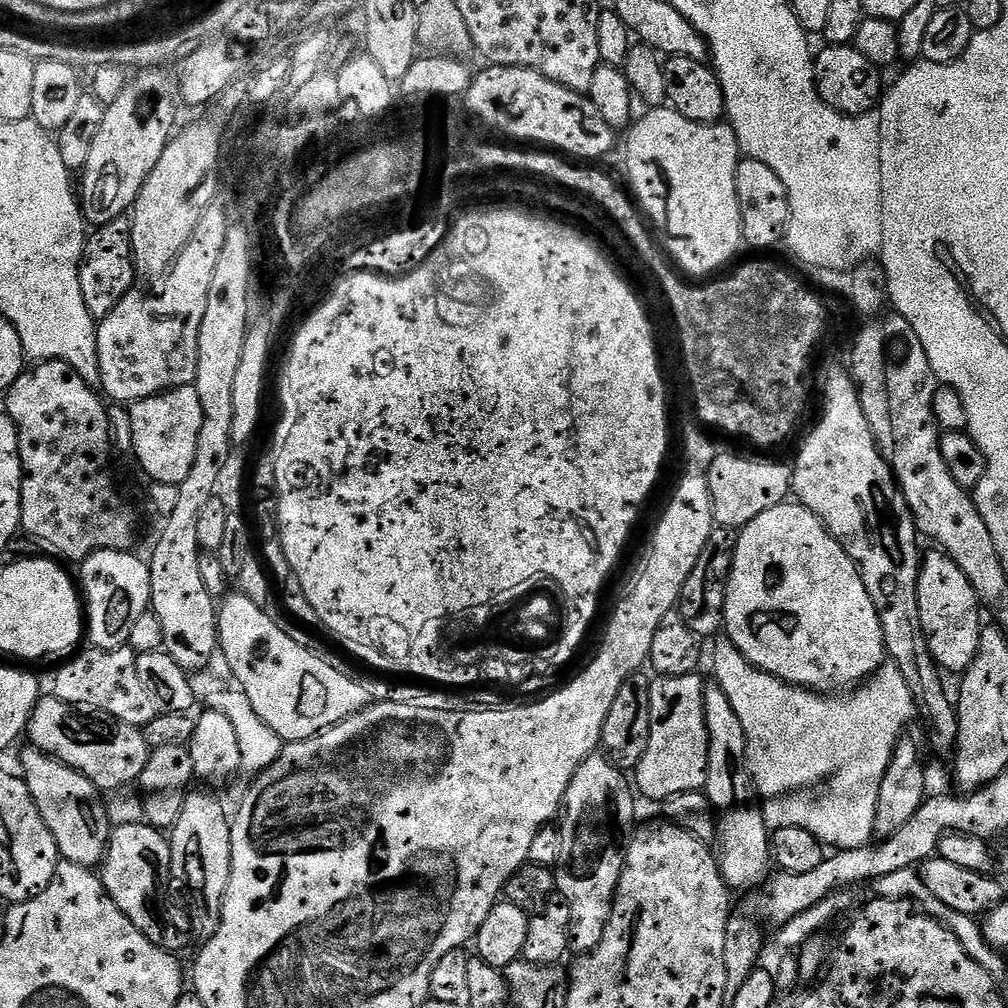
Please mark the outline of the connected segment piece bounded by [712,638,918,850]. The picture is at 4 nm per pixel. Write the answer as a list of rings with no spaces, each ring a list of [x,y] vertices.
[[[720,639],[712,648],[713,677],[726,690],[726,698],[730,698],[730,706],[734,706],[742,721],[742,730],[746,730],[746,763],[769,829],[798,826],[810,830],[829,849],[863,848],[874,836],[872,817],[876,815],[882,774],[886,774],[896,743],[905,735],[904,727],[918,716],[902,674],[883,667],[847,694],[821,694],[799,684],[787,684],[755,668],[731,640]]]

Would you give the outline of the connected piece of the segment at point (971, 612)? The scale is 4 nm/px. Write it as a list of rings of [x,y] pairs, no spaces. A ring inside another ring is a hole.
[[[943,550],[935,551],[925,551],[920,561],[918,615],[922,618],[922,630],[926,634],[930,654],[937,664],[945,673],[963,674],[978,654],[982,627],[980,597],[976,595],[970,578],[962,574],[958,562],[954,562],[954,558],[950,558]]]

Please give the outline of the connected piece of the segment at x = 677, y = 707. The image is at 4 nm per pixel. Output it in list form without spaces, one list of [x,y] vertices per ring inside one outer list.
[[[691,672],[681,676],[656,676],[650,683],[650,746],[635,766],[634,788],[641,797],[663,802],[674,794],[699,792],[703,789],[708,773],[708,731],[704,709],[705,677]]]

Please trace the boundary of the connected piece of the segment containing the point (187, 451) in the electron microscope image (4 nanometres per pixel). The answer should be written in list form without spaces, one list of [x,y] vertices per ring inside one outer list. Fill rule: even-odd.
[[[196,387],[160,392],[157,396],[139,400],[127,412],[128,424],[132,427],[132,444],[149,481],[177,486],[186,482],[186,474],[190,474],[190,466],[194,466],[198,434],[202,434],[202,402]]]

